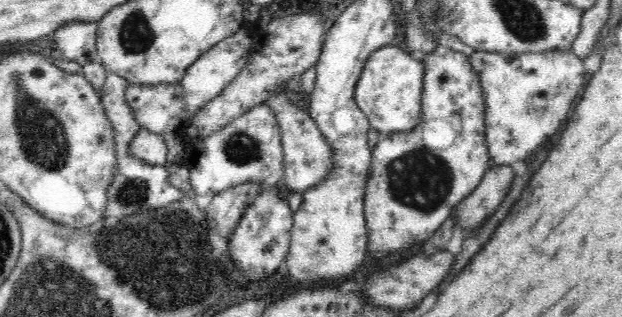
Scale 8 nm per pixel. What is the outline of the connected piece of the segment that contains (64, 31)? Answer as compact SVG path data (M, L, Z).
M68 22L54 31L52 42L56 50L62 52L62 60L78 62L80 66L95 62L98 59L95 45L97 38L97 23Z

